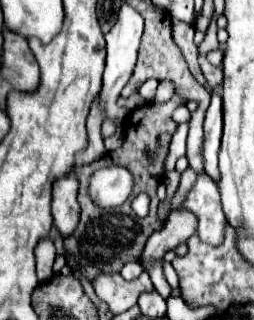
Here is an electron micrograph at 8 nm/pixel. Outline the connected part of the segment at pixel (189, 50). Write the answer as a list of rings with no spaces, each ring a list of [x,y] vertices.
[[[172,20],[172,40],[174,40],[174,44],[180,48],[182,58],[186,60],[186,64],[188,64],[192,76],[196,78],[196,82],[200,86],[206,86],[206,78],[204,78],[204,74],[198,66],[198,60],[196,60],[198,50],[194,46],[192,38],[194,38],[194,26],[190,26],[186,22],[180,22],[180,20]]]

